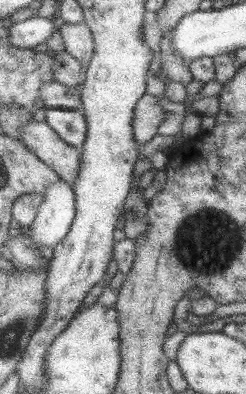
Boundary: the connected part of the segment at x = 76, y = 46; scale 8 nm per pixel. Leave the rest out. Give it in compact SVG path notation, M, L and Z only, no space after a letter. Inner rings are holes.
M82 21L82 23L60 23L59 32L63 37L65 50L82 61L84 65L82 75L85 75L85 70L95 52L92 31L86 22Z

